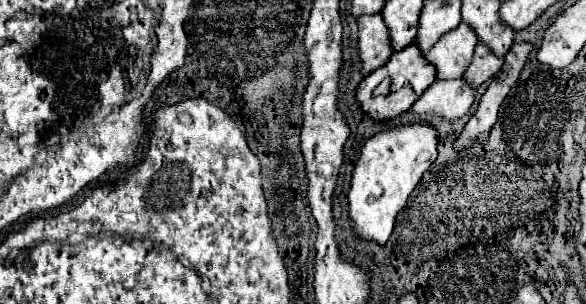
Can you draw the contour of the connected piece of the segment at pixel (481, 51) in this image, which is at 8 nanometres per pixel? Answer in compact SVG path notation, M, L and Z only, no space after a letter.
M477 43L475 55L473 55L473 63L469 65L469 69L465 71L463 77L467 79L469 85L479 87L481 83L485 83L493 75L497 75L501 65L503 65L501 57L493 57L493 53L489 53L489 49L485 49L485 45Z

